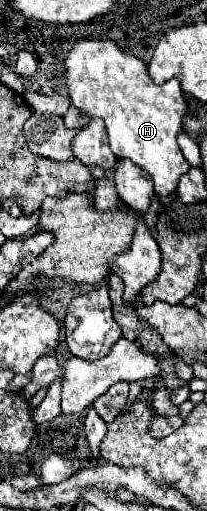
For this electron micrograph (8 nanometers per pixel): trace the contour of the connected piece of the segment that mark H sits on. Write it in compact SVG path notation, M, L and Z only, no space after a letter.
M100 38L76 40L64 64L66 64L66 86L70 90L72 104L82 114L88 114L92 118L98 116L104 120L112 152L118 158L128 158L136 166L144 168L154 180L156 194L164 200L166 206L170 206L168 196L176 190L178 178L190 168L190 164L182 156L182 150L176 144L176 136L178 132L182 132L182 116L186 114L186 100L184 100L184 92L180 90L178 80L173 78L163 84L155 84L148 76L146 64L138 56L124 52L114 40L108 40L108 38L106 40L100 40Z

